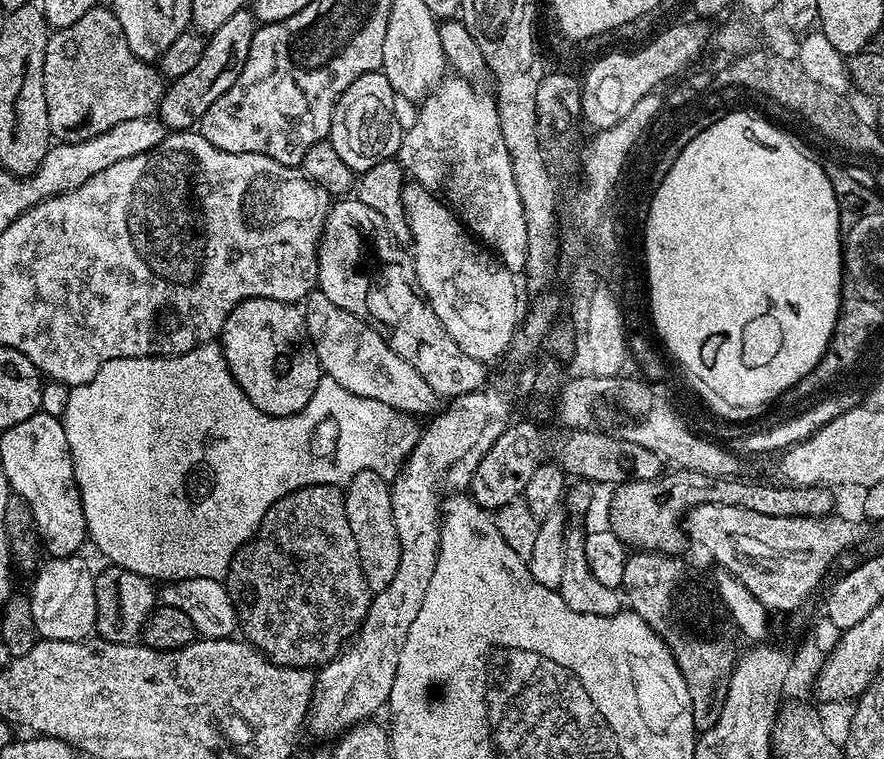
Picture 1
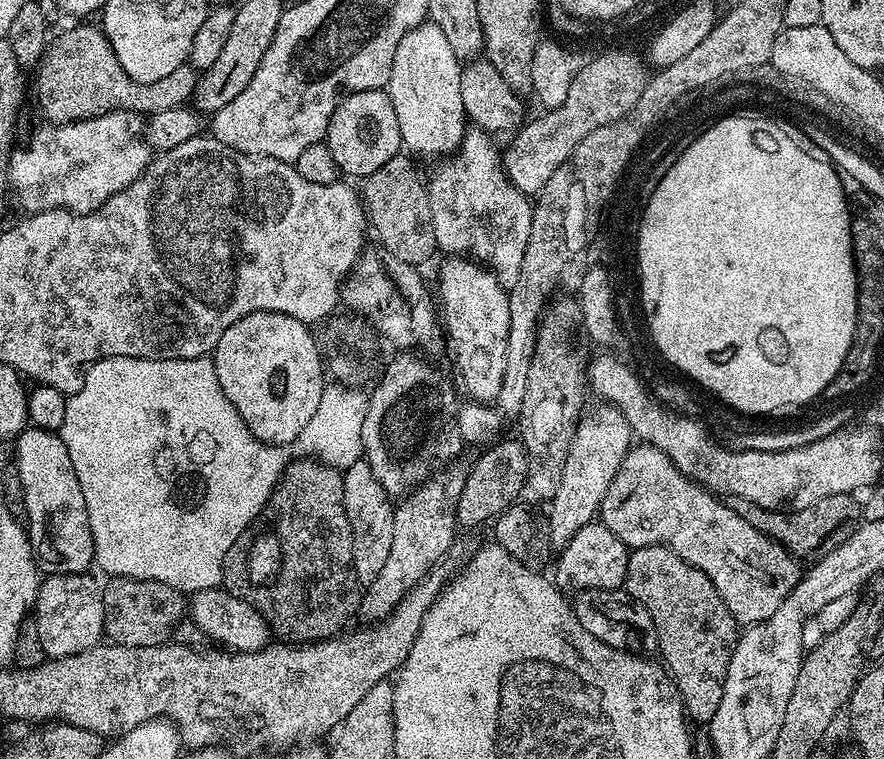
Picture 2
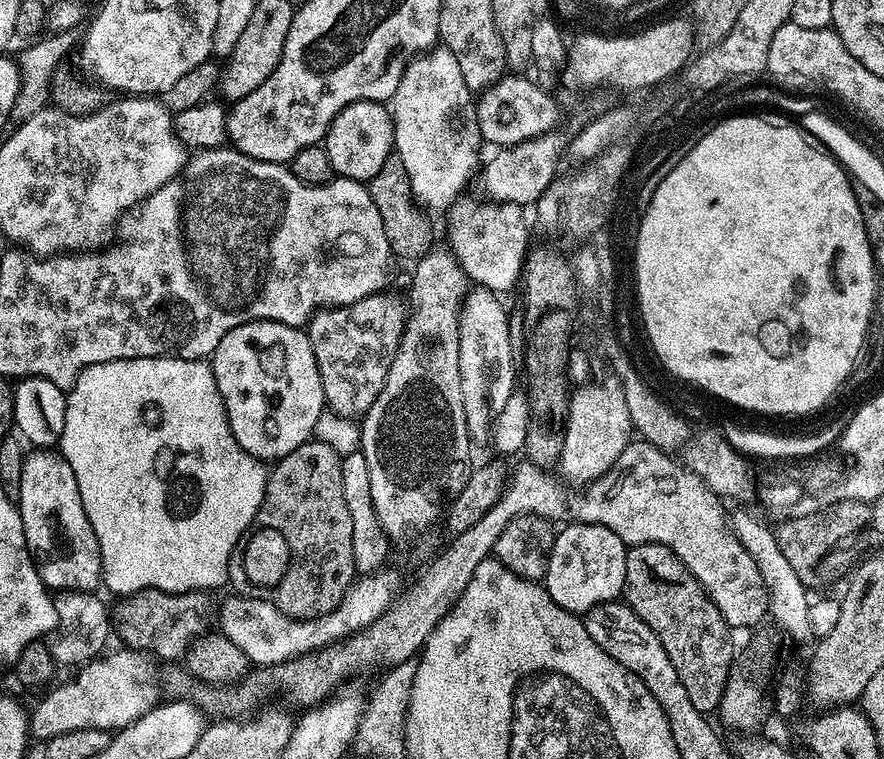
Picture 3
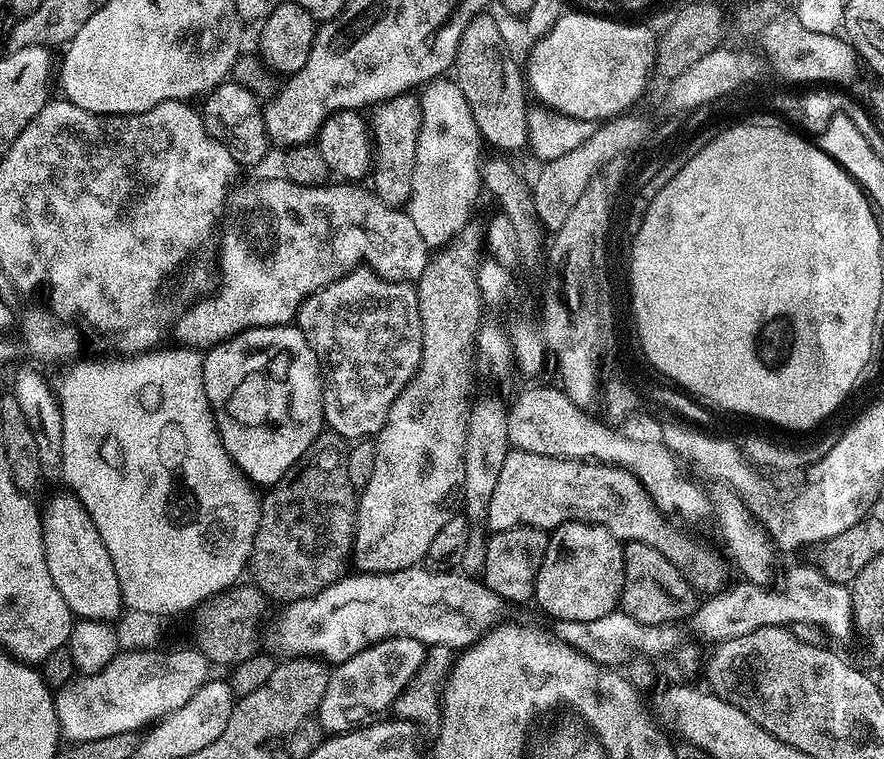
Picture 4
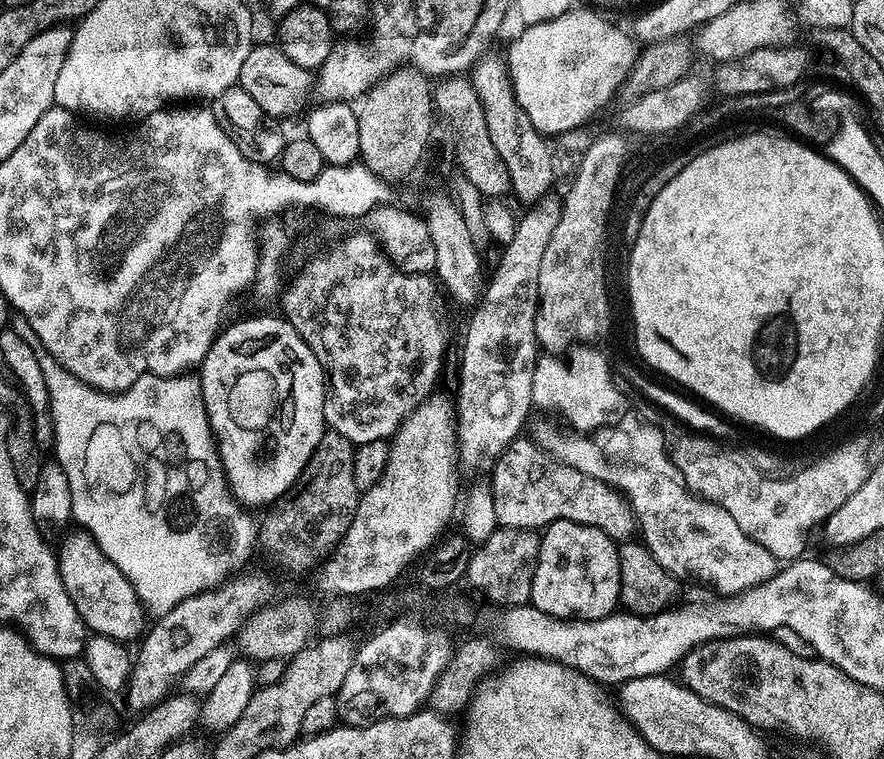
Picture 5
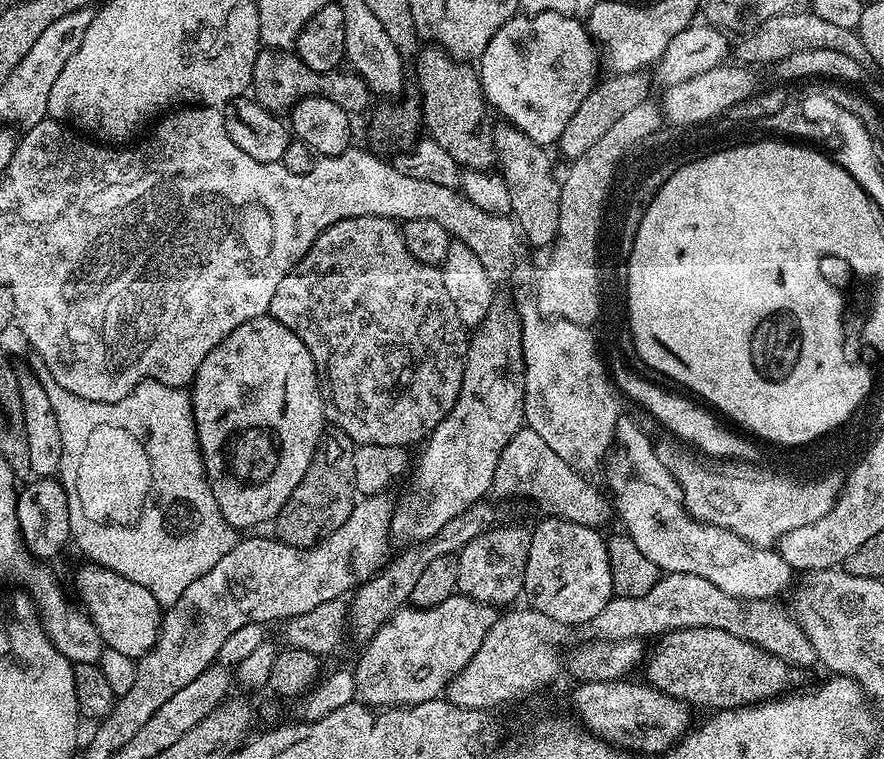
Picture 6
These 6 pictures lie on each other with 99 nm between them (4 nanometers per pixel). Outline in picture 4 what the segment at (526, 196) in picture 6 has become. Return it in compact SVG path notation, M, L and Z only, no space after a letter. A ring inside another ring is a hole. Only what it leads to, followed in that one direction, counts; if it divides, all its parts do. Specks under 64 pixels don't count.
M488 14L476 16L465 29L456 50L454 79L470 106L470 114L474 114L481 137L487 143L489 140L496 148L525 147L528 136L528 104L524 98L526 80L521 65L519 68L512 61L507 42L500 37Z

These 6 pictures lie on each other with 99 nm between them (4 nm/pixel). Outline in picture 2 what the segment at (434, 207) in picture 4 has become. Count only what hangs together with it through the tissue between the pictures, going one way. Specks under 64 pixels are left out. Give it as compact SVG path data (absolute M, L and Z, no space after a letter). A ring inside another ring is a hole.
M420 24L398 42L386 91L394 106L394 115L398 117L400 142L405 149L435 158L451 157L459 149L466 131L461 69L460 57L454 54L451 42L436 24Z

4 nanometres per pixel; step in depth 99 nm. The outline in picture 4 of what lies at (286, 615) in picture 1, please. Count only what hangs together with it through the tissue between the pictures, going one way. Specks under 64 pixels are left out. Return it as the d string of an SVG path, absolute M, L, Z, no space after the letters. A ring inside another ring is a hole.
M331 430L321 432L312 444L311 450L282 478L277 484L263 493L260 506L260 529L252 539L252 553L248 556L247 571L252 571L251 583L255 584L265 597L272 596L279 602L305 600L338 582L350 568L350 557L354 552L356 538L356 510L358 507L358 492L353 488L347 474L345 453L339 452L341 437Z

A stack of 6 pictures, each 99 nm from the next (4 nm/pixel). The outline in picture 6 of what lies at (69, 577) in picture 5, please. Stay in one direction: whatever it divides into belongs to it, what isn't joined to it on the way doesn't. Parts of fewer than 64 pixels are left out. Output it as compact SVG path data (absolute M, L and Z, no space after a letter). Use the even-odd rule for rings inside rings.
M84 562L76 572L76 592L84 603L83 611L98 634L102 634L109 649L137 661L156 647L156 640L160 637L162 605L150 590L146 590L146 586L138 586L138 582L130 582L130 578L122 578L122 574L100 564Z

